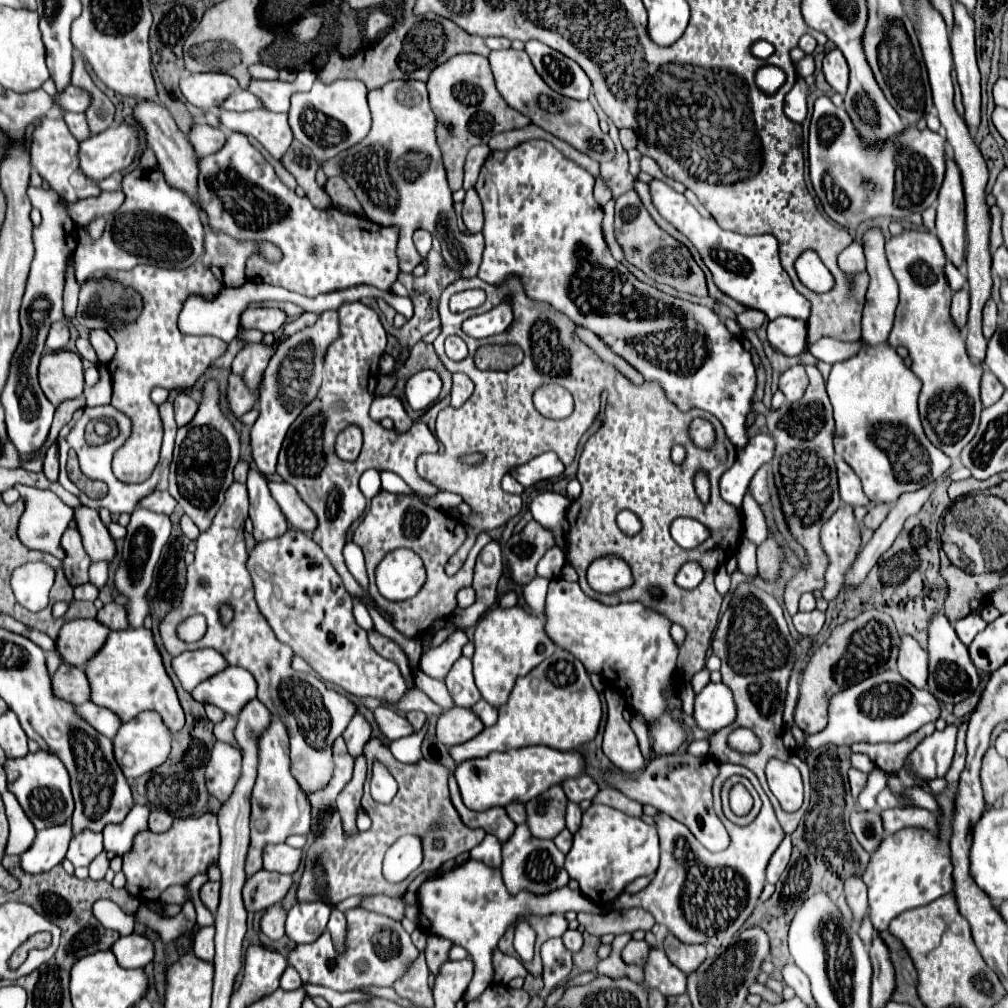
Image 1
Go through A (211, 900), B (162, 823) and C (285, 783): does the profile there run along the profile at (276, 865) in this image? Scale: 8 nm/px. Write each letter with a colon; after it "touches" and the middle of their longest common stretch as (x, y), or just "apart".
A: apart
B: apart
C: touches (263, 851)

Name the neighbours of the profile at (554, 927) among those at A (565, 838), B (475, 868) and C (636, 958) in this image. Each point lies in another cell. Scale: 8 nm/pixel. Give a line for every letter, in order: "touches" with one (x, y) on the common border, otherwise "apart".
A: apart
B: touches (544, 914)
C: apart

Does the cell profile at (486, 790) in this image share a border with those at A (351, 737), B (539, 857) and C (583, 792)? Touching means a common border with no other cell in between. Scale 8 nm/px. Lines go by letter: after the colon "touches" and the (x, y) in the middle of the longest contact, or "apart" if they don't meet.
A: apart
B: apart
C: touches (572, 776)

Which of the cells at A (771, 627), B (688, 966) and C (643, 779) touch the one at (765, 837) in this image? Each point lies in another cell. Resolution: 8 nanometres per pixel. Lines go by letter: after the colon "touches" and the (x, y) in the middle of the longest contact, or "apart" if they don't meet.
A: touches (737, 764)
B: touches (682, 940)
C: touches (695, 837)

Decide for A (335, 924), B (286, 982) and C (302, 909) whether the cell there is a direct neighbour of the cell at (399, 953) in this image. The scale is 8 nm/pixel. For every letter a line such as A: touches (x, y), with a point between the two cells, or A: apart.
A: touches (345, 939)
B: touches (297, 972)
C: touches (314, 940)

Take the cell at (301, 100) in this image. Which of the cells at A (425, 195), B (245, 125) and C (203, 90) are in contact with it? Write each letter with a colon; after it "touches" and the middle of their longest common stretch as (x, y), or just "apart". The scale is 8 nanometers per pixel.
A: touches (363, 137)
B: touches (289, 127)
C: apart

